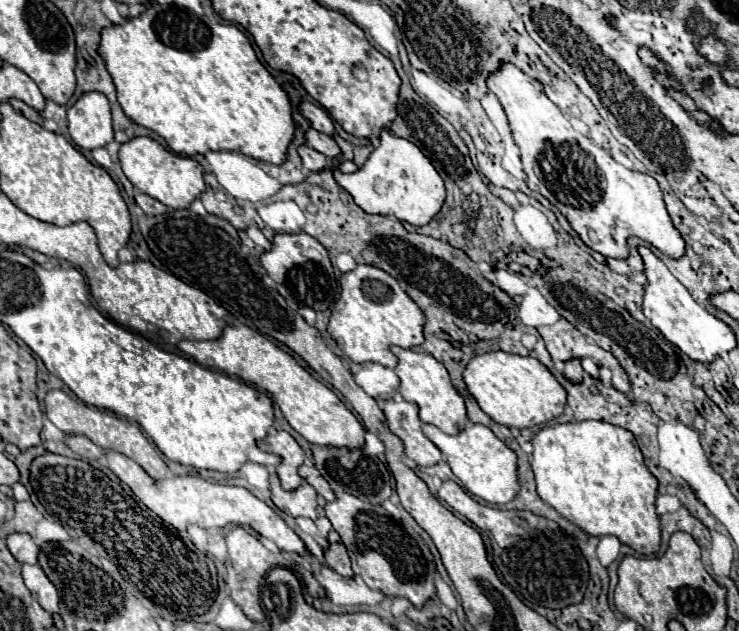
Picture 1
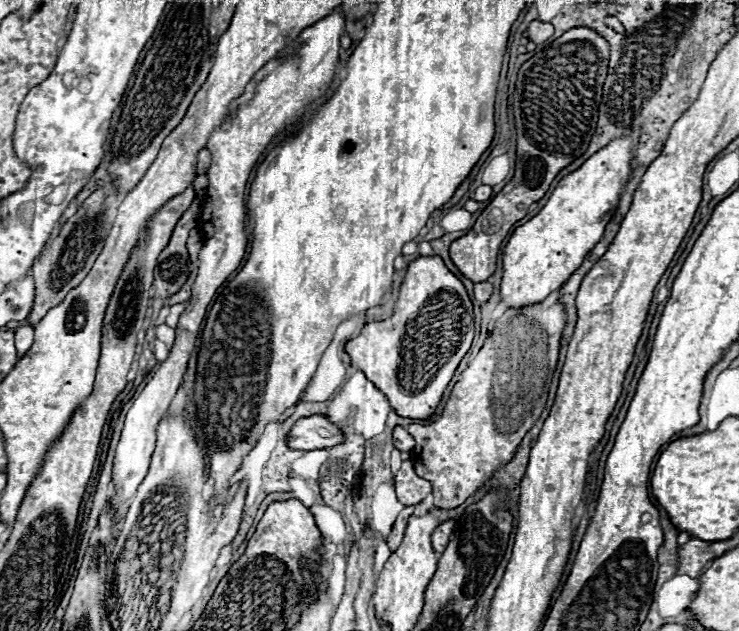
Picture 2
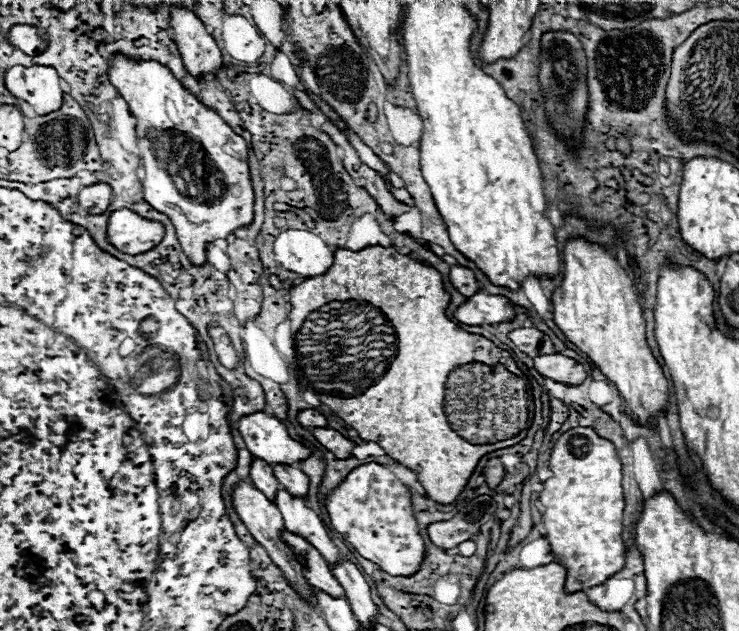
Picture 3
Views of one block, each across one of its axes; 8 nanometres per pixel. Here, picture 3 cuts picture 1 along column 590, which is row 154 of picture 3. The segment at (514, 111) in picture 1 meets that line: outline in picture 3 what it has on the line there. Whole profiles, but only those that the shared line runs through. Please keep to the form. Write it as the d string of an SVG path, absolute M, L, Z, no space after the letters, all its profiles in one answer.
M118 54L108 70L108 78L138 120L138 150L146 172L142 180L144 200L154 210L170 216L184 254L188 254L194 266L204 266L210 242L218 238L226 240L234 230L244 228L254 220L254 188L250 180L246 140L240 138L216 112L198 102L160 62L132 62Z

